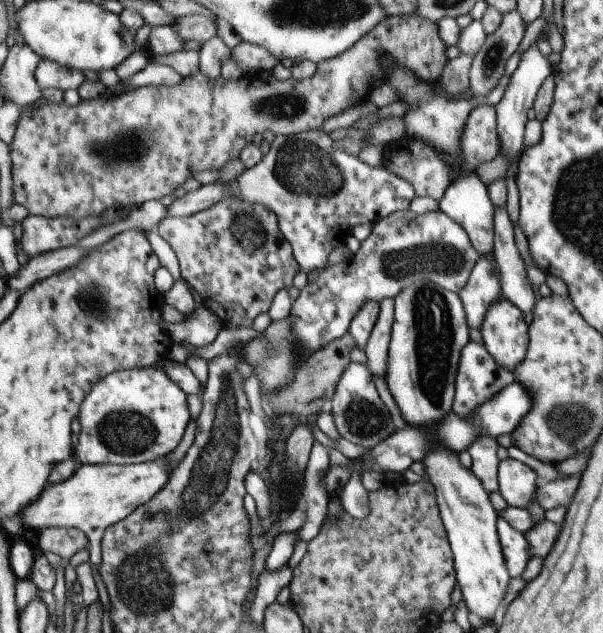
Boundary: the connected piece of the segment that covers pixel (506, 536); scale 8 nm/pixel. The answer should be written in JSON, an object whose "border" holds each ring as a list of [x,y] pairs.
{"border":[[[501,517],[496,520],[496,529],[508,573],[511,578],[521,576],[530,558],[527,539]]]}

